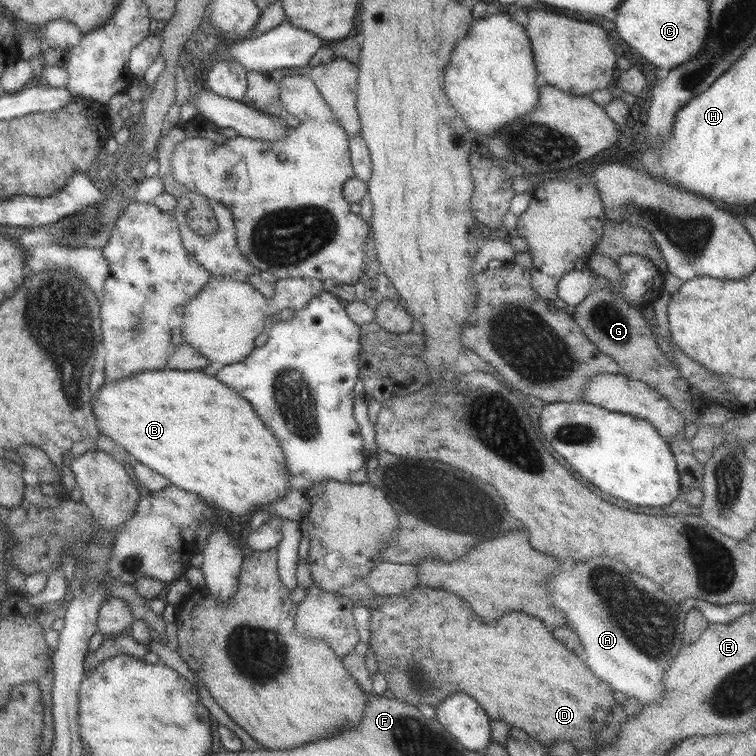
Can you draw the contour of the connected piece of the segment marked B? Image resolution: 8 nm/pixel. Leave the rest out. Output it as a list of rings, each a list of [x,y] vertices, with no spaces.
[[[145,370],[143,372],[127,375],[125,378],[117,379],[115,382],[104,381],[105,384],[97,390],[97,394],[90,398],[91,412],[96,420],[96,429],[100,434],[108,436],[117,446],[128,452],[130,457],[133,457],[136,462],[140,462],[147,466],[153,472],[164,476],[171,485],[177,488],[186,490],[190,493],[195,493],[208,504],[217,507],[219,510],[225,512],[229,517],[241,516],[251,510],[259,509],[262,504],[270,503],[272,500],[280,499],[288,488],[288,480],[285,471],[285,457],[277,446],[275,437],[269,432],[269,429],[259,422],[259,418],[255,416],[255,412],[251,410],[251,406],[239,398],[237,394],[233,394],[231,389],[219,382],[214,376],[203,373],[202,370]]]

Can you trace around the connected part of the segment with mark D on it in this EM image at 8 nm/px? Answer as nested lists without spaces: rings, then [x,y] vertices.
[[[419,585],[411,592],[402,592],[399,595],[376,595],[373,601],[371,601],[371,605],[367,608],[371,613],[371,636],[368,644],[373,651],[378,665],[378,671],[384,676],[387,682],[387,689],[391,690],[395,699],[415,706],[416,704],[428,704],[435,709],[435,706],[437,706],[443,698],[447,698],[449,694],[453,694],[453,692],[465,692],[465,694],[469,694],[471,698],[475,698],[475,700],[479,702],[479,706],[485,710],[485,714],[487,714],[489,718],[509,718],[509,720],[503,720],[503,722],[507,722],[507,724],[513,726],[513,728],[521,728],[523,732],[527,732],[527,734],[531,735],[531,738],[542,742],[545,746],[559,743],[561,740],[569,740],[569,742],[575,746],[577,753],[589,748],[597,755],[597,752],[601,749],[595,744],[595,734],[597,734],[597,730],[603,726],[603,722],[607,720],[607,710],[611,710],[611,708],[615,706],[613,690],[611,690],[611,686],[607,686],[603,680],[595,678],[595,676],[591,674],[591,670],[587,670],[587,666],[585,666],[573,652],[569,652],[537,618],[525,616],[523,612],[509,612],[509,614],[505,614],[503,618],[499,618],[499,622],[495,622],[495,624],[483,624],[483,622],[471,612],[471,608],[467,606],[467,602],[463,602],[459,596],[455,596],[455,594],[447,592],[447,590],[437,590],[435,588],[421,587]]]

